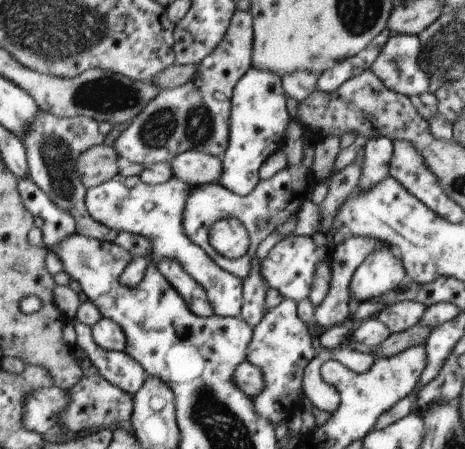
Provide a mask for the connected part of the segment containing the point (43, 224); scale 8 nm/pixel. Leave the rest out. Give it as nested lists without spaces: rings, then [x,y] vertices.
[[[31,178],[19,180],[19,191],[27,209],[39,221],[42,241],[47,250],[77,233],[77,224],[71,214],[62,210]]]

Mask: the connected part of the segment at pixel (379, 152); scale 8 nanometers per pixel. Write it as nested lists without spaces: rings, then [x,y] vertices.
[[[384,137],[371,138],[363,149],[363,166],[357,187],[369,189],[389,175],[392,142]]]

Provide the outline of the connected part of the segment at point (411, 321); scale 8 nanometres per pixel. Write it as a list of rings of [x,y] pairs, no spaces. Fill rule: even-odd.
[[[402,301],[383,308],[375,318],[387,328],[390,334],[399,333],[417,325],[426,308],[427,306],[418,301]]]

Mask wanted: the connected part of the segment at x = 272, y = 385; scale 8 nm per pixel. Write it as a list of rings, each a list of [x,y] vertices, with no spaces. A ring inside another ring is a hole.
[[[286,299],[281,305],[269,309],[266,313],[266,319],[254,328],[254,340],[250,343],[250,351],[248,352],[248,361],[262,368],[266,381],[265,391],[259,394],[259,397],[254,398],[256,412],[268,417],[275,425],[283,419],[289,422],[297,411],[304,412],[301,407],[301,397],[305,396],[303,387],[306,369],[310,367],[311,360],[314,360],[318,354],[317,338],[312,336],[313,332],[297,316],[297,305],[297,301]]]

